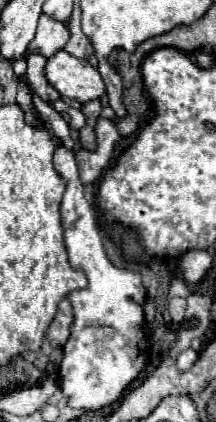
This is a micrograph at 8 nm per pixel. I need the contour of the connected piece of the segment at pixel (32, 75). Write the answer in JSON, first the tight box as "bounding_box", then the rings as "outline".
{"bounding_box":[26,54,60,104],"outline":[[[30,54],[28,56],[28,72],[26,72],[26,80],[32,86],[32,90],[48,104],[56,102],[60,98],[60,94],[48,84],[46,76],[44,76],[44,64],[46,58],[40,54]]]}

